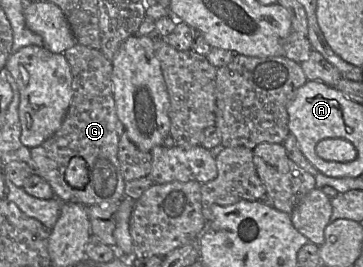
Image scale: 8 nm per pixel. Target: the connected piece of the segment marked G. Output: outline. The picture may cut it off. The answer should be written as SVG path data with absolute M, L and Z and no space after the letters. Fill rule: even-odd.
M79 43L65 50L63 54L71 69L73 97L60 129L42 144L30 149L36 164L36 173L50 184L55 194L54 198L63 202L75 202L85 206L120 202L125 196L125 180L118 160L118 144L125 128L116 112L112 62L100 49L90 48ZM73 157L82 157L87 163L89 182L83 188L74 188L65 180L67 166Z

